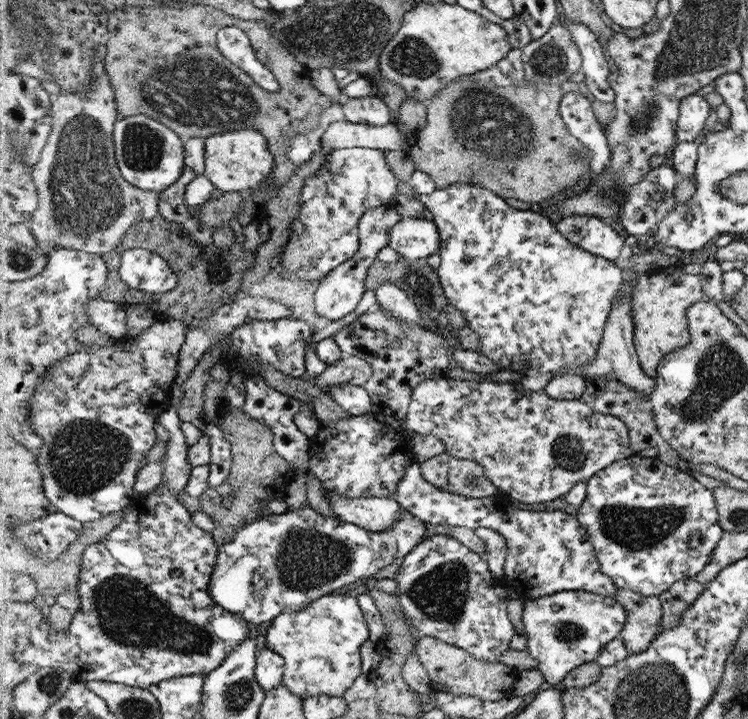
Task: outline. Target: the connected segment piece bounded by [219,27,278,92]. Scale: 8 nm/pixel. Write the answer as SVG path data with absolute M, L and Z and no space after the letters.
M226 27L219 32L219 47L258 87L267 92L278 91L278 82L270 70L256 57L256 47L240 27Z

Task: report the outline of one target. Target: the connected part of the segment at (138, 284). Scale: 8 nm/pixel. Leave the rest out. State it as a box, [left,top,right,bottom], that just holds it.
[120,247,179,293]

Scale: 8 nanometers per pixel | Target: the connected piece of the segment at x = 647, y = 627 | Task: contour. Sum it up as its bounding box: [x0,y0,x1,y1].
[615,588,662,653]

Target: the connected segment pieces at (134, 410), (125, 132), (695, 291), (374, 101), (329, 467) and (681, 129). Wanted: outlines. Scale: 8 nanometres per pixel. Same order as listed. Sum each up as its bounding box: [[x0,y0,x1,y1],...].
[[29,320,189,523],[115,115,186,192],[631,273,705,379],[342,95,390,126],[309,414,415,498],[676,95,711,146]]

